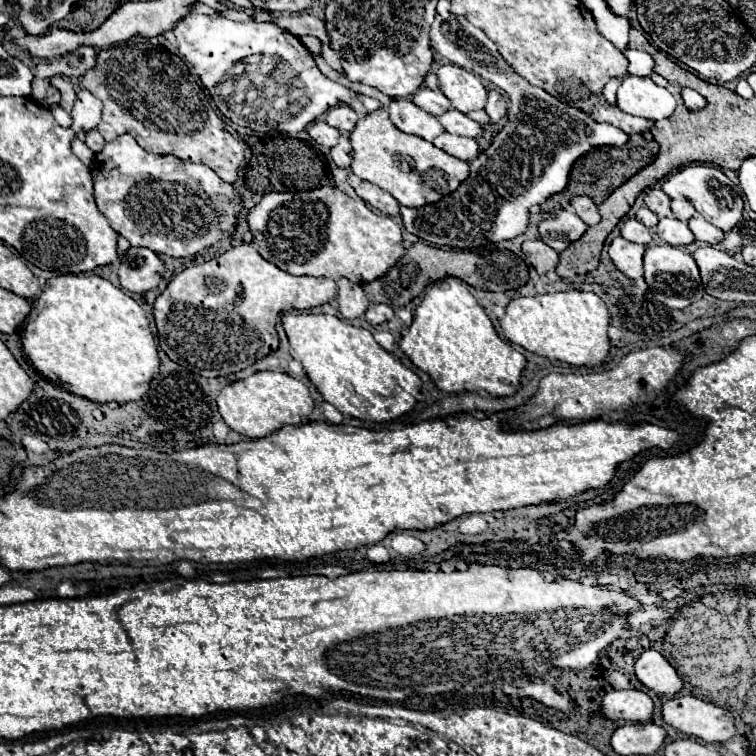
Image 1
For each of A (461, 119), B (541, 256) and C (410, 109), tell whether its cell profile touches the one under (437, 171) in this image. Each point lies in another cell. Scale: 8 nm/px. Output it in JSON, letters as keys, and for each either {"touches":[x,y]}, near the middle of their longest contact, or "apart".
{"A":"apart","B":"apart","C":{"touches":[404,131]}}

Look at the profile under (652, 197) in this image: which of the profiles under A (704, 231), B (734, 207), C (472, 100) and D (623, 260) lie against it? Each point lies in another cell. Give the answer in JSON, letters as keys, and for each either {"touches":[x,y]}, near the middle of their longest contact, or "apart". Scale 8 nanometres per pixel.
{"A":"apart","B":{"touches":[665,193]},"C":"apart","D":"apart"}

